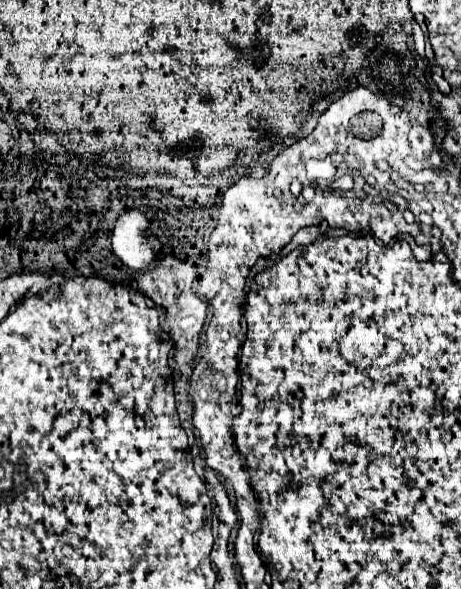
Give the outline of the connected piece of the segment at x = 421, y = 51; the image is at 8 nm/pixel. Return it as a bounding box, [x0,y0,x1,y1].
[413,23,425,56]

